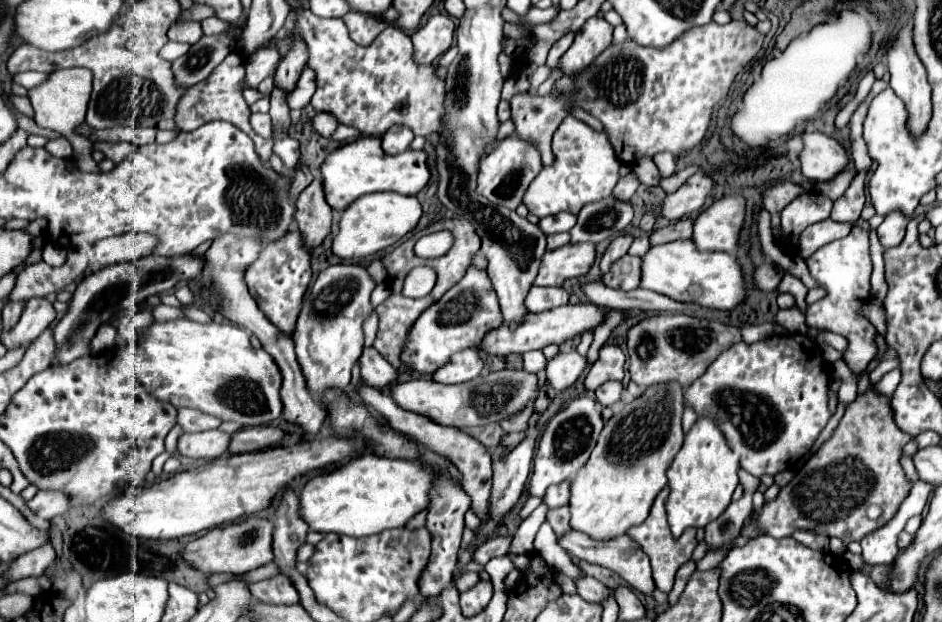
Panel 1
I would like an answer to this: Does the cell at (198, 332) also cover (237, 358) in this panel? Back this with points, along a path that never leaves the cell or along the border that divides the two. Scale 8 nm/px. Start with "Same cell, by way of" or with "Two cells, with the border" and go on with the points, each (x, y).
Same cell, by way of (219, 345)

